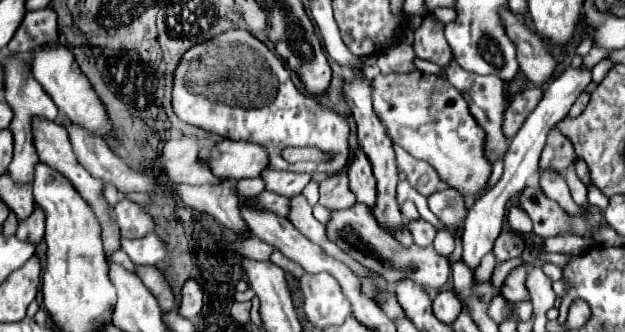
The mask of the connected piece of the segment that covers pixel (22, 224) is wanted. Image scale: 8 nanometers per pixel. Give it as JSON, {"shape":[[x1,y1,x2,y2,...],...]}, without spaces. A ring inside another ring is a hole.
{"shape":[[34,204,32,216,18,222,16,238,30,240,34,244,38,244,44,238,44,212,42,212,42,208,38,204]]}

